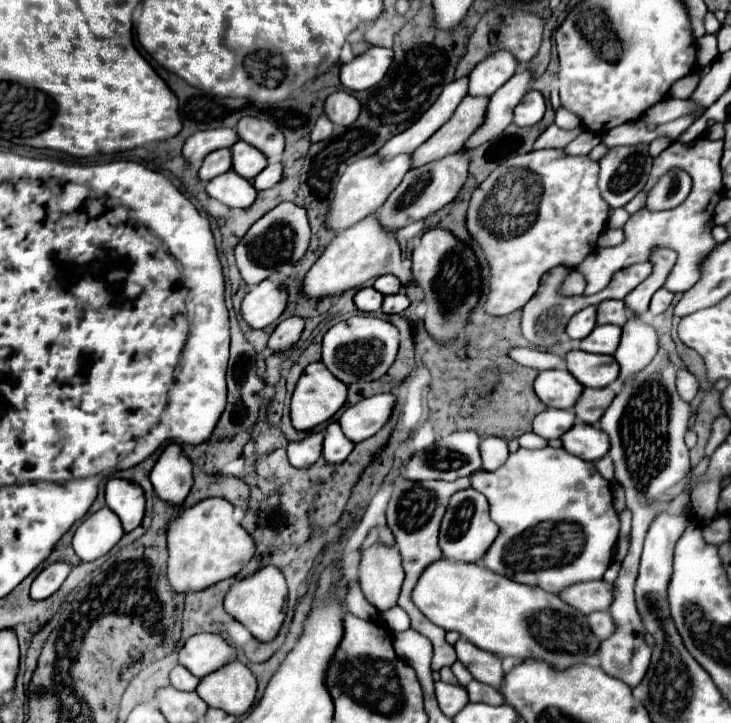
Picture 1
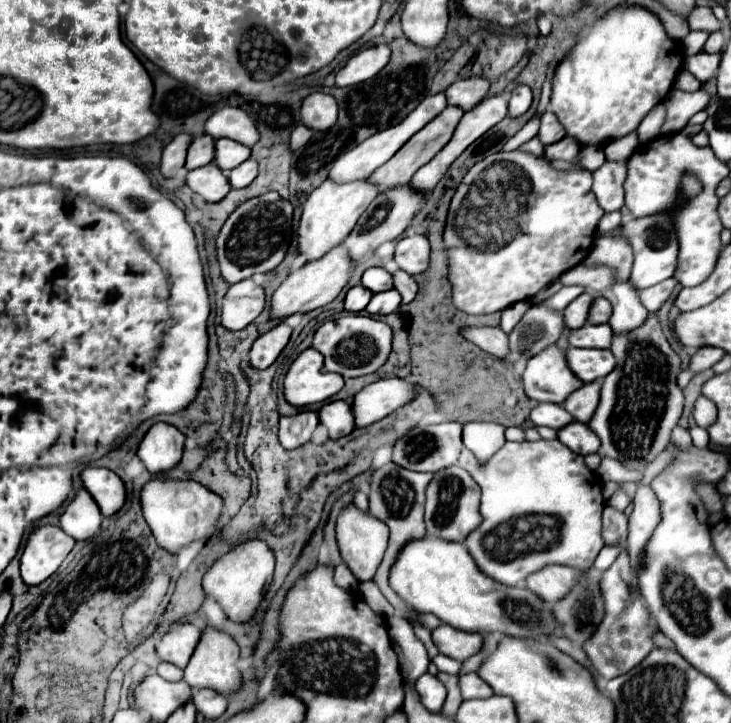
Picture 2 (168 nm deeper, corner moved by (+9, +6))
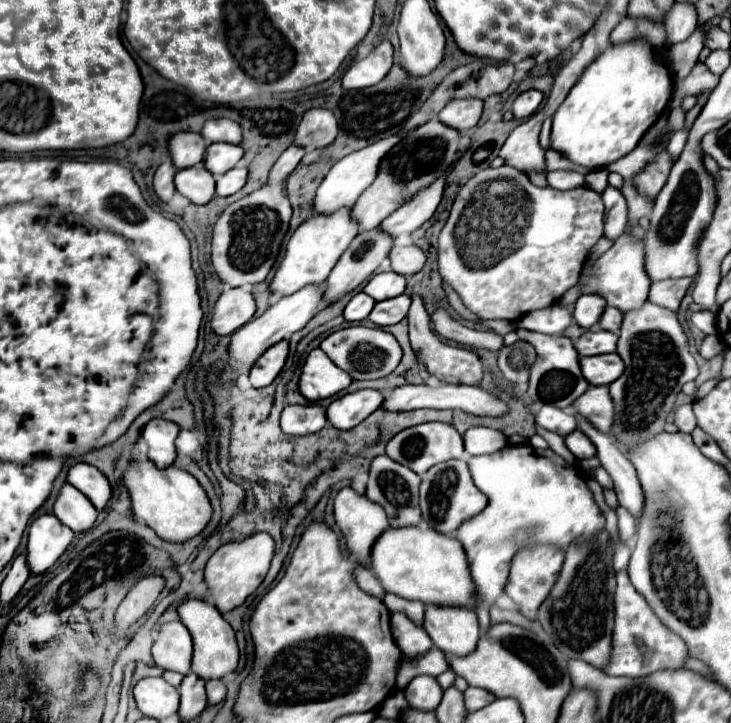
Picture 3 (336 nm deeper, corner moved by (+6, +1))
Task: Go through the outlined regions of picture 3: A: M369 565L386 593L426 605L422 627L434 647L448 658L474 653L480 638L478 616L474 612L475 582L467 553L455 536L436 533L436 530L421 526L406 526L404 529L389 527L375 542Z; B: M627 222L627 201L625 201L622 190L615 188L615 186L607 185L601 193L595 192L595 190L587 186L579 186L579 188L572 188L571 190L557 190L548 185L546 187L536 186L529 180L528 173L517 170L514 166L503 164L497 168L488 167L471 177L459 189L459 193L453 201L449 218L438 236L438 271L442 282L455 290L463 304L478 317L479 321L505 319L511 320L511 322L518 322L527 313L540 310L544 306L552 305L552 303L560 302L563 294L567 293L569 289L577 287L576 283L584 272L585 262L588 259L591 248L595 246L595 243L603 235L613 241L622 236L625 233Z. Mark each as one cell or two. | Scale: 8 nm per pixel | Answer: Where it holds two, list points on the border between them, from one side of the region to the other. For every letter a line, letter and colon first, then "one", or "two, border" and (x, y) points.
A: two, border (426, 606), (431, 604), (469, 607), (473, 611)
B: two, border (600, 193), (600, 200), (603, 204), (604, 234)

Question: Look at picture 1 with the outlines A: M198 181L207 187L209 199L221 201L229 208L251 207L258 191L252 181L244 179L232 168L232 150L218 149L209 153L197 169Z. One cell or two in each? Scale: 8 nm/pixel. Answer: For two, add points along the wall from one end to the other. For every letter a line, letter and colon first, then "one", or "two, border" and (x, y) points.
A: two, border (231, 169), (211, 178), (204, 184)

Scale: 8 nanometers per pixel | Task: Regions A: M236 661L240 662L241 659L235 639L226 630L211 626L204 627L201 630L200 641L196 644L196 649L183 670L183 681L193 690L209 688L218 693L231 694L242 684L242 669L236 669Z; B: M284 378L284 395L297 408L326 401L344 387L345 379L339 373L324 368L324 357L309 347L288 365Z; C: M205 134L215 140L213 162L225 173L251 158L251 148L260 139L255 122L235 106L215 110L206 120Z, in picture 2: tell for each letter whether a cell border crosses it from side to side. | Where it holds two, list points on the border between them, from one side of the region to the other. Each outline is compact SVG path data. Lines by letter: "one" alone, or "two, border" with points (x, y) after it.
A: one
B: one
C: two, border (215, 140), (222, 137), (232, 138), (250, 148)

